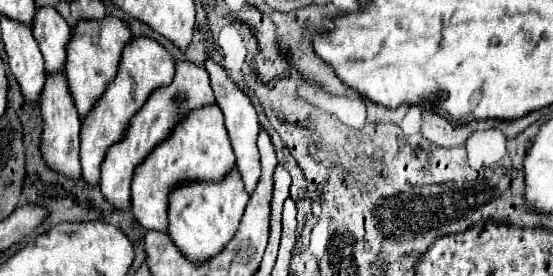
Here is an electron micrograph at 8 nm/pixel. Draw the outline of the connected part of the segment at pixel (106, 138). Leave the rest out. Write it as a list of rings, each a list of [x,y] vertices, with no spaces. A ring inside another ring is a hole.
[[[139,36],[139,38],[131,38],[125,44],[115,80],[105,88],[101,98],[81,120],[79,160],[81,160],[81,174],[87,182],[99,184],[99,166],[103,162],[103,152],[123,136],[129,118],[145,104],[149,92],[169,84],[173,80],[173,74],[175,74],[173,56],[155,40]]]

